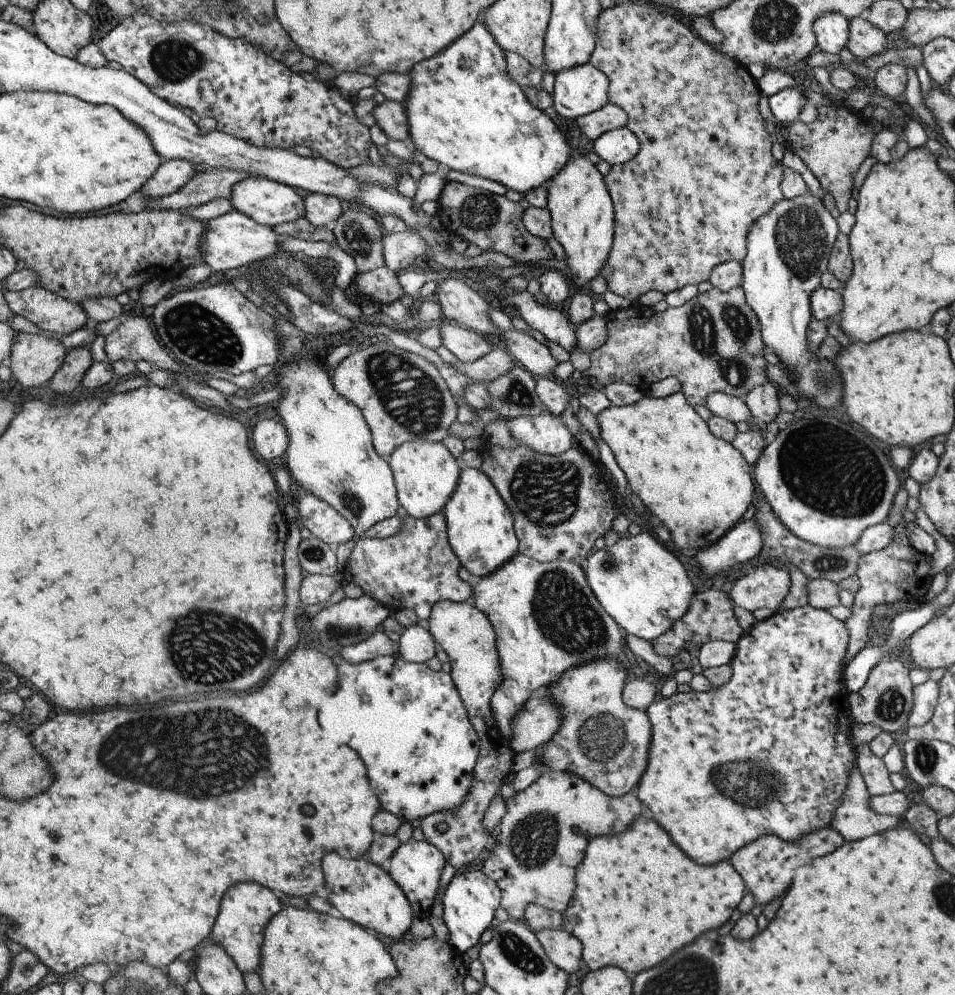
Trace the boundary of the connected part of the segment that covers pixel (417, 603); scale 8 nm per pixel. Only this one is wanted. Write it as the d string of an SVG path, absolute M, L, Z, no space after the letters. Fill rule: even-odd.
M443 511L423 519L403 515L401 529L390 538L360 538L342 572L344 581L354 582L364 595L375 598L390 612L399 613L405 608L414 610L420 623L429 618L435 602L472 601L472 581L464 581L458 575L462 564L450 546Z

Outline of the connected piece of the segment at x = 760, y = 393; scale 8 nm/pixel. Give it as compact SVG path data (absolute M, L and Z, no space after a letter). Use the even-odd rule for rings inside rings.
M768 382L765 385L756 386L744 397L744 400L754 417L770 424L781 411L778 404L779 397L779 392L771 382Z

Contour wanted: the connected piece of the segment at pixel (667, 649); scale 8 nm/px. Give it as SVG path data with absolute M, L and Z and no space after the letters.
M718 588L694 592L686 614L683 614L682 618L679 618L664 634L651 640L651 651L664 659L672 658L675 654L690 658L694 651L707 642L726 641L736 644L746 632L737 621L733 608L734 602L729 593Z

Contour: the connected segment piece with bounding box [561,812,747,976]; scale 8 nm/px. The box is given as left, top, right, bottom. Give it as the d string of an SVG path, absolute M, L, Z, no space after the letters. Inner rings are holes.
M646 812L638 815L622 832L590 837L576 880L574 896L561 913L562 926L582 943L582 962L590 971L613 966L625 970L629 976L666 960L678 948L694 942L702 932L720 928L730 920L747 889L730 860L704 866L694 862Z

